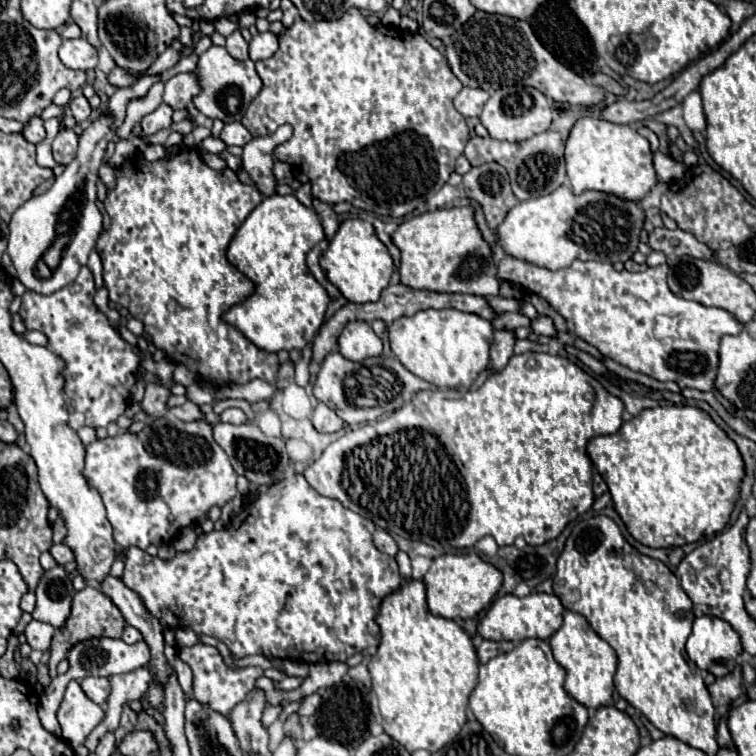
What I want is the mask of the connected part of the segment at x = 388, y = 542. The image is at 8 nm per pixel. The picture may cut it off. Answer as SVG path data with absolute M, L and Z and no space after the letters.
M380 528L374 532L374 546L388 556L396 556L396 552L398 552L394 538L386 530L380 530Z

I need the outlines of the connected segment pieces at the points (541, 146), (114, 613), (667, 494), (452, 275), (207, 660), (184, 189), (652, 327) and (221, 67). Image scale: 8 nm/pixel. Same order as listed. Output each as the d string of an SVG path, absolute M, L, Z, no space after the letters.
M558 110L554 120L552 120L552 126L530 138L530 140L524 140L524 142L500 142L500 140L494 140L490 136L486 138L480 138L480 136L472 136L466 144L466 150L464 150L464 156L468 158L468 162L472 166L480 166L480 164L486 164L486 162L498 162L502 164L506 170L508 170L508 176L510 176L510 182L512 182L512 190L514 190L514 196L518 200L528 200L528 198L540 198L540 196L546 196L550 192L554 192L558 186L562 186L566 182L566 170L564 170L564 142L570 134L570 128L574 126L574 122L580 118L580 116L588 116L590 112L588 110L582 110L582 112L562 112Z
M86 586L84 590L76 592L74 600L72 600L72 614L66 620L66 624L62 628L56 630L54 640L52 640L52 648L50 648L50 660L48 660L48 670L50 670L50 678L56 678L56 666L60 660L66 658L68 650L82 640L88 638L96 638L96 636L110 636L110 638L120 638L124 632L124 616L122 612L118 612L118 608L114 606L114 602L96 588Z
M696 406L642 410L616 434L592 438L588 456L606 480L630 534L650 548L714 538L728 524L746 474L738 446Z
M472 206L444 208L414 216L398 226L398 230L392 234L392 240L402 252L402 262L398 268L402 284L418 290L448 294L460 292L498 296L498 278L492 248L478 230Z
M196 644L190 648L180 648L178 654L180 654L180 660L186 662L194 672L194 696L196 696L196 700L210 704L216 712L222 712L222 714L228 714L238 702L242 702L244 696L254 688L254 680L258 676L262 676L262 670L254 668L254 666L248 666L242 670L228 668L224 664L220 652L214 646Z
M186 148L186 150L180 150L178 156L174 158L162 158L158 162L146 162L138 156L132 156L128 158L118 170L116 170L116 178L118 178L118 184L114 190L108 192L106 200L104 200L104 208L112 220L112 226L110 230L102 232L100 240L96 242L96 252L100 254L102 258L102 264L104 264L104 286L108 288L110 292L110 300L128 308L128 312L140 320L144 324L144 330L150 334L152 342L156 348L164 350L164 354L174 362L174 364L184 364L188 370L196 372L200 376L200 380L204 380L208 386L224 386L224 384L246 384L254 378L262 378L266 382L276 382L276 374L278 374L278 356L272 354L272 352L266 352L258 346L254 346L248 338L244 338L244 334L238 330L234 332L234 328L222 320L222 314L226 310L230 310L234 304L240 304L242 300L246 300L252 292L254 292L254 282L248 280L242 272L238 272L226 258L226 248L232 240L232 236L236 234L236 230L240 228L240 224L246 220L246 216L262 202L262 194L258 192L256 186L246 186L238 180L236 172L230 170L230 168L224 168L222 172L218 170L212 170L210 166L206 166L200 158L200 154L196 152L196 148Z
M504 256L498 262L498 278L508 280L512 284L522 286L528 294L536 292L542 298L546 298L554 310L558 310L566 322L568 330L558 332L556 340L564 346L572 344L576 338L586 340L590 346L598 348L606 358L628 366L630 370L648 374L656 380L674 380L680 388L696 388L696 390L712 390L716 372L718 372L718 344L724 334L740 334L744 324L738 322L738 318L722 308L708 308L698 302L684 300L670 292L666 284L666 272L668 266L656 266L646 268L644 272L616 272L610 262L580 262L574 260L570 268L562 270L548 270L538 268L536 264L530 264L526 260L518 260L512 256Z
M210 46L206 52L200 54L198 60L198 74L202 92L194 98L194 106L212 120L226 122L240 122L248 104L258 96L262 90L262 80L254 68L252 60L234 60L226 48Z

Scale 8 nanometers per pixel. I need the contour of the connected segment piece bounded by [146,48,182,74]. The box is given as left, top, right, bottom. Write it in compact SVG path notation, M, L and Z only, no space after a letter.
M168 48L164 54L160 54L160 56L158 56L158 60L150 66L150 70L148 70L146 74L158 74L158 72L164 72L164 70L168 70L168 68L176 66L180 58L182 58L182 56L180 56L180 52L178 52L178 50Z

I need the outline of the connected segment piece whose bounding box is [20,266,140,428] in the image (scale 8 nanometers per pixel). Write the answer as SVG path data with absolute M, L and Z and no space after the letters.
M84 266L72 284L50 296L28 290L22 296L20 316L28 330L44 332L50 340L48 348L66 360L64 392L74 402L76 410L86 416L86 424L98 428L108 426L124 414L130 402L130 388L136 382L140 356L96 308L94 292L92 272Z

